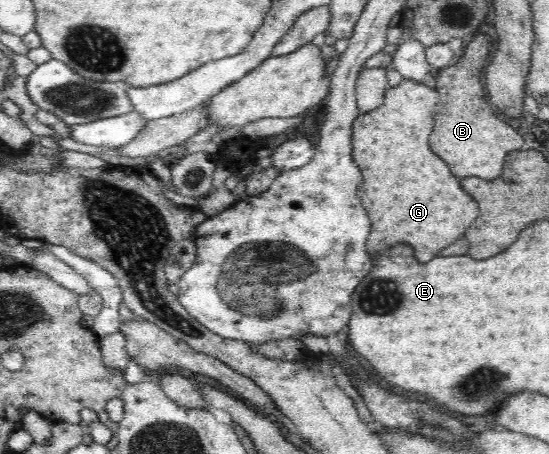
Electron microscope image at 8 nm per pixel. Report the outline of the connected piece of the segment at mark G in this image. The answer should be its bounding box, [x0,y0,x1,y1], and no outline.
[352,79,477,264]

